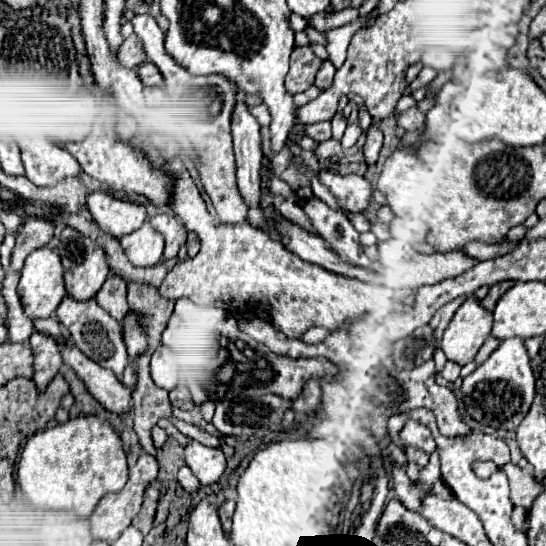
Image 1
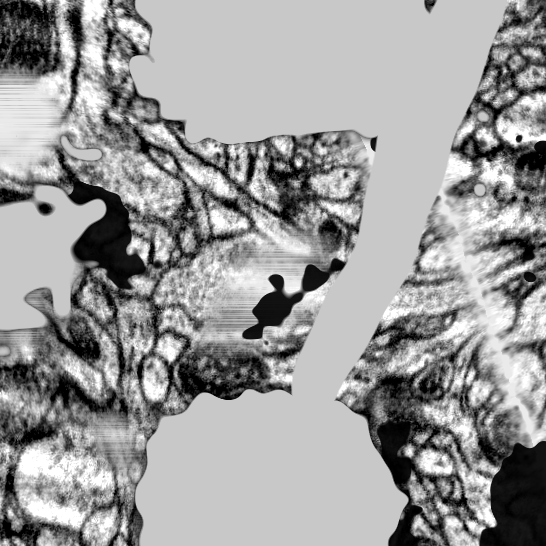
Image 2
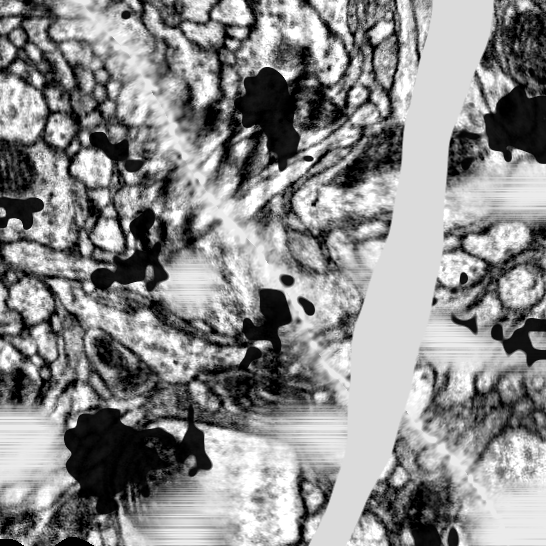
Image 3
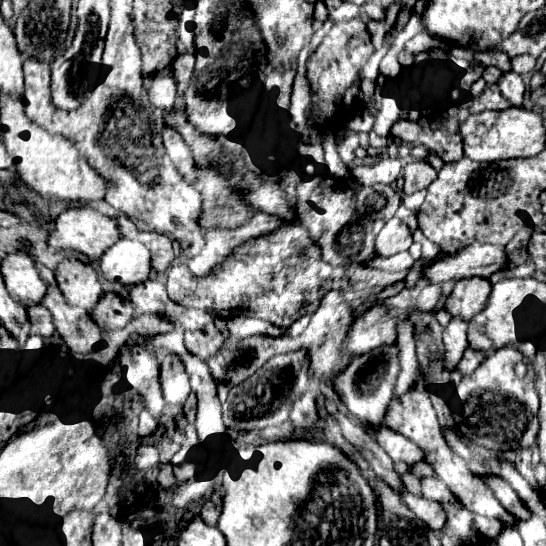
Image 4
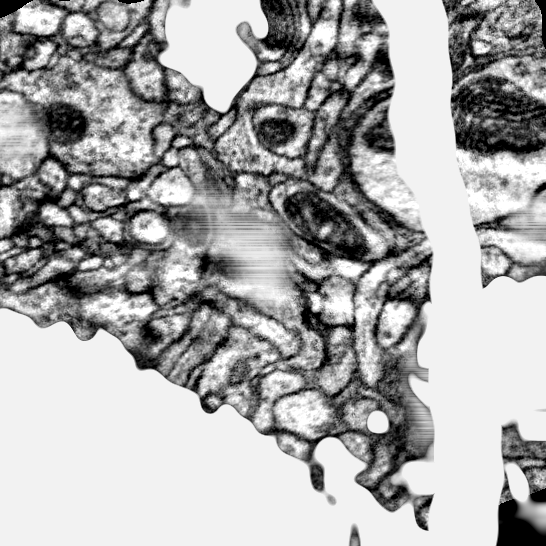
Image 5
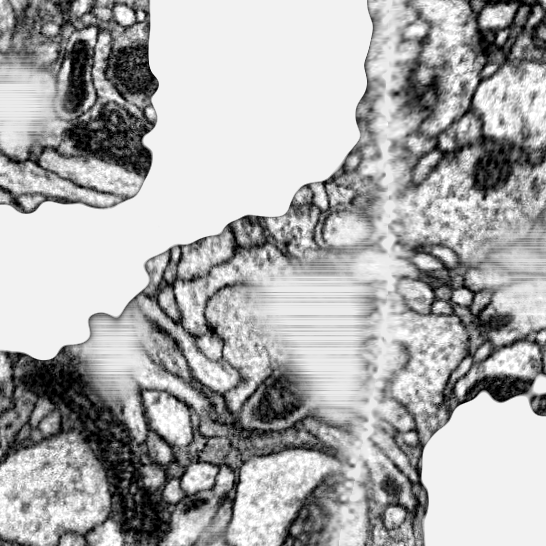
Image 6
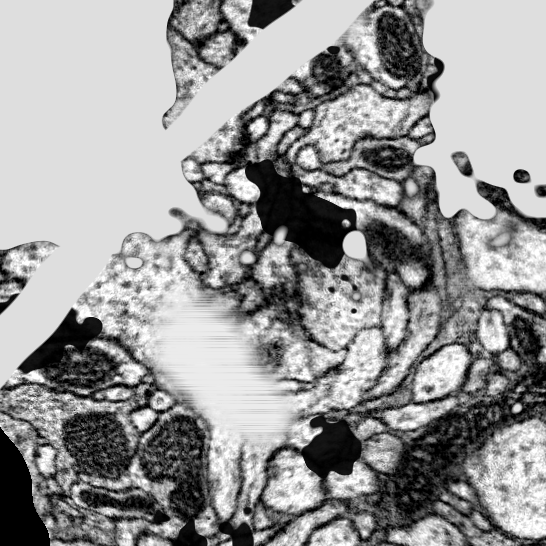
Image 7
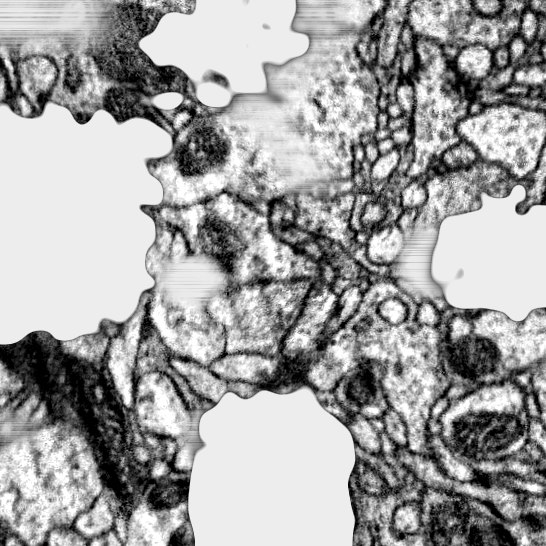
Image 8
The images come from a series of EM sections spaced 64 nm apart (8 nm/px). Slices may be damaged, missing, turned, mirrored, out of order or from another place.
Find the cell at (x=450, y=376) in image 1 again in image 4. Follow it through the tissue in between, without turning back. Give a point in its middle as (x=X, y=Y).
(x=455, y=333)

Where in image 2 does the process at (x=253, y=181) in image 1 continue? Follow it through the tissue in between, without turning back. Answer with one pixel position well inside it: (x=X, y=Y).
(x=240, y=163)

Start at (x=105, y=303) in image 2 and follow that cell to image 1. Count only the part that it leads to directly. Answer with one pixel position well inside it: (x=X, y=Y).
(x=114, y=296)

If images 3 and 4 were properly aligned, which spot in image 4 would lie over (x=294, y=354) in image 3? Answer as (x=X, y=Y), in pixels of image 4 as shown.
(x=236, y=352)

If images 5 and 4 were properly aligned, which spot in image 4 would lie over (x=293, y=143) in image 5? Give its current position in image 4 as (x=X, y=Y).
(x=345, y=398)

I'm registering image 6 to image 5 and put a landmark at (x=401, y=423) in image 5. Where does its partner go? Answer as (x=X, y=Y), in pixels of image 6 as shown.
(x=70, y=366)

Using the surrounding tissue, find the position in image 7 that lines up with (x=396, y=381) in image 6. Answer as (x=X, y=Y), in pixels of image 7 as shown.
(x=393, y=130)

